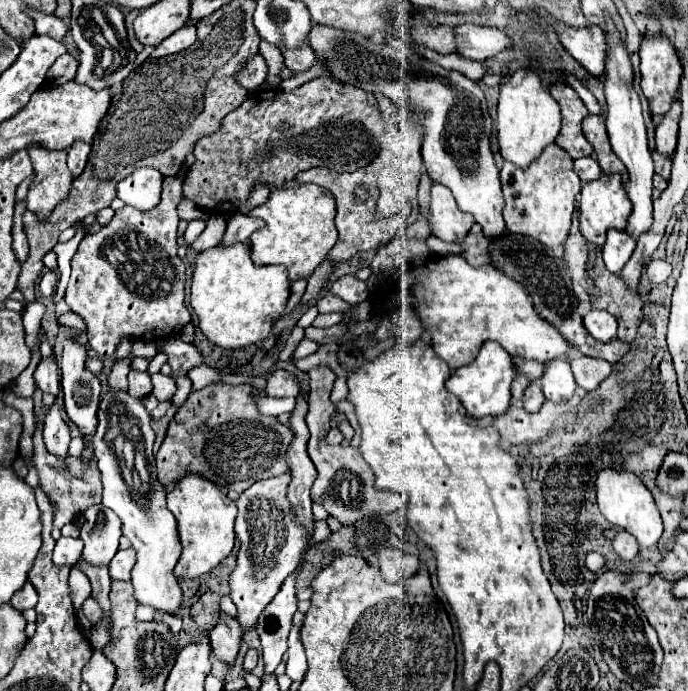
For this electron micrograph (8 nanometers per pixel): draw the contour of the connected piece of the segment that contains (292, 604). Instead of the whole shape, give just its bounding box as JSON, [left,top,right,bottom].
[258,564,302,672]

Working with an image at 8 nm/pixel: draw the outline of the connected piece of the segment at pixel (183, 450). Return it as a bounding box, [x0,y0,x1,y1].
[156,382,292,494]

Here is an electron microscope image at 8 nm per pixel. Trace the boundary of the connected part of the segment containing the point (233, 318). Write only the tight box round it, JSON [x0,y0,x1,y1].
[190,242,290,348]

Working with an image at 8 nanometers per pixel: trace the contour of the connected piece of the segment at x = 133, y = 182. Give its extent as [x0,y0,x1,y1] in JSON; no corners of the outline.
[118,168,162,210]

